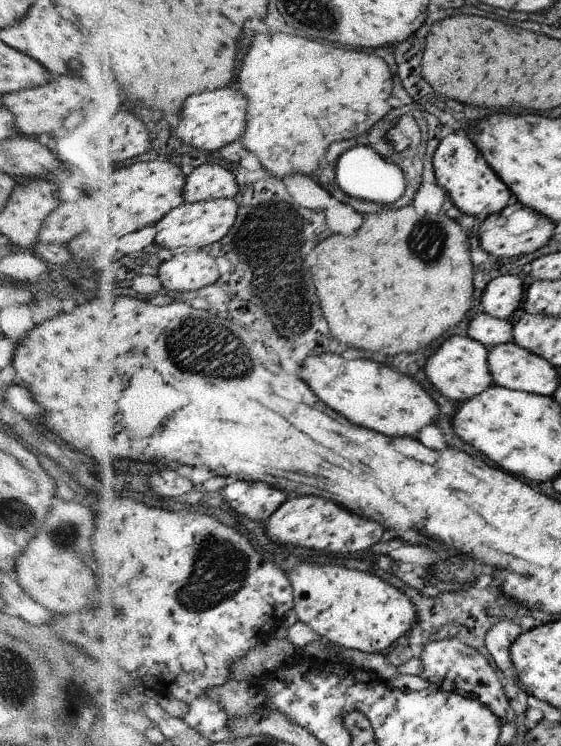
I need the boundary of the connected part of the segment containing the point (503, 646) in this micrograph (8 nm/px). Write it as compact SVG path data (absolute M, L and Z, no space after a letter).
M506 620L498 622L490 628L486 636L486 648L488 648L495 662L506 675L515 677L515 666L511 659L511 646L516 642L516 638L522 634L522 628L518 624L519 620Z

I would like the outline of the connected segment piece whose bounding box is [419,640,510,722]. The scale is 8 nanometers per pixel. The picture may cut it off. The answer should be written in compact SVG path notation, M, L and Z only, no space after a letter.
M442 640L442 642L428 642L423 646L423 652L420 660L423 664L422 678L434 682L440 689L446 692L455 692L465 695L471 699L478 699L486 706L489 706L494 714L500 718L501 722L508 718L508 700L504 696L502 684L496 678L494 666L486 662L484 656L480 656L476 650L468 648L462 642L456 640Z

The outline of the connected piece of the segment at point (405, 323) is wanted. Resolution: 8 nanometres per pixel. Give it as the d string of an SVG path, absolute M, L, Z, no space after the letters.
M414 206L388 208L376 214L366 214L362 228L350 236L336 234L316 248L318 264L314 278L326 318L330 318L334 336L342 342L370 352L394 356L400 352L418 352L444 332L458 326L472 308L472 263L468 252L468 232L448 215L420 216Z

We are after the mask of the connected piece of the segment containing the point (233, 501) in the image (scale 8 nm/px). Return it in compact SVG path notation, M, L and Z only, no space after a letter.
M236 482L223 489L223 497L238 514L266 524L280 506L288 500L288 494L272 488L264 482Z

